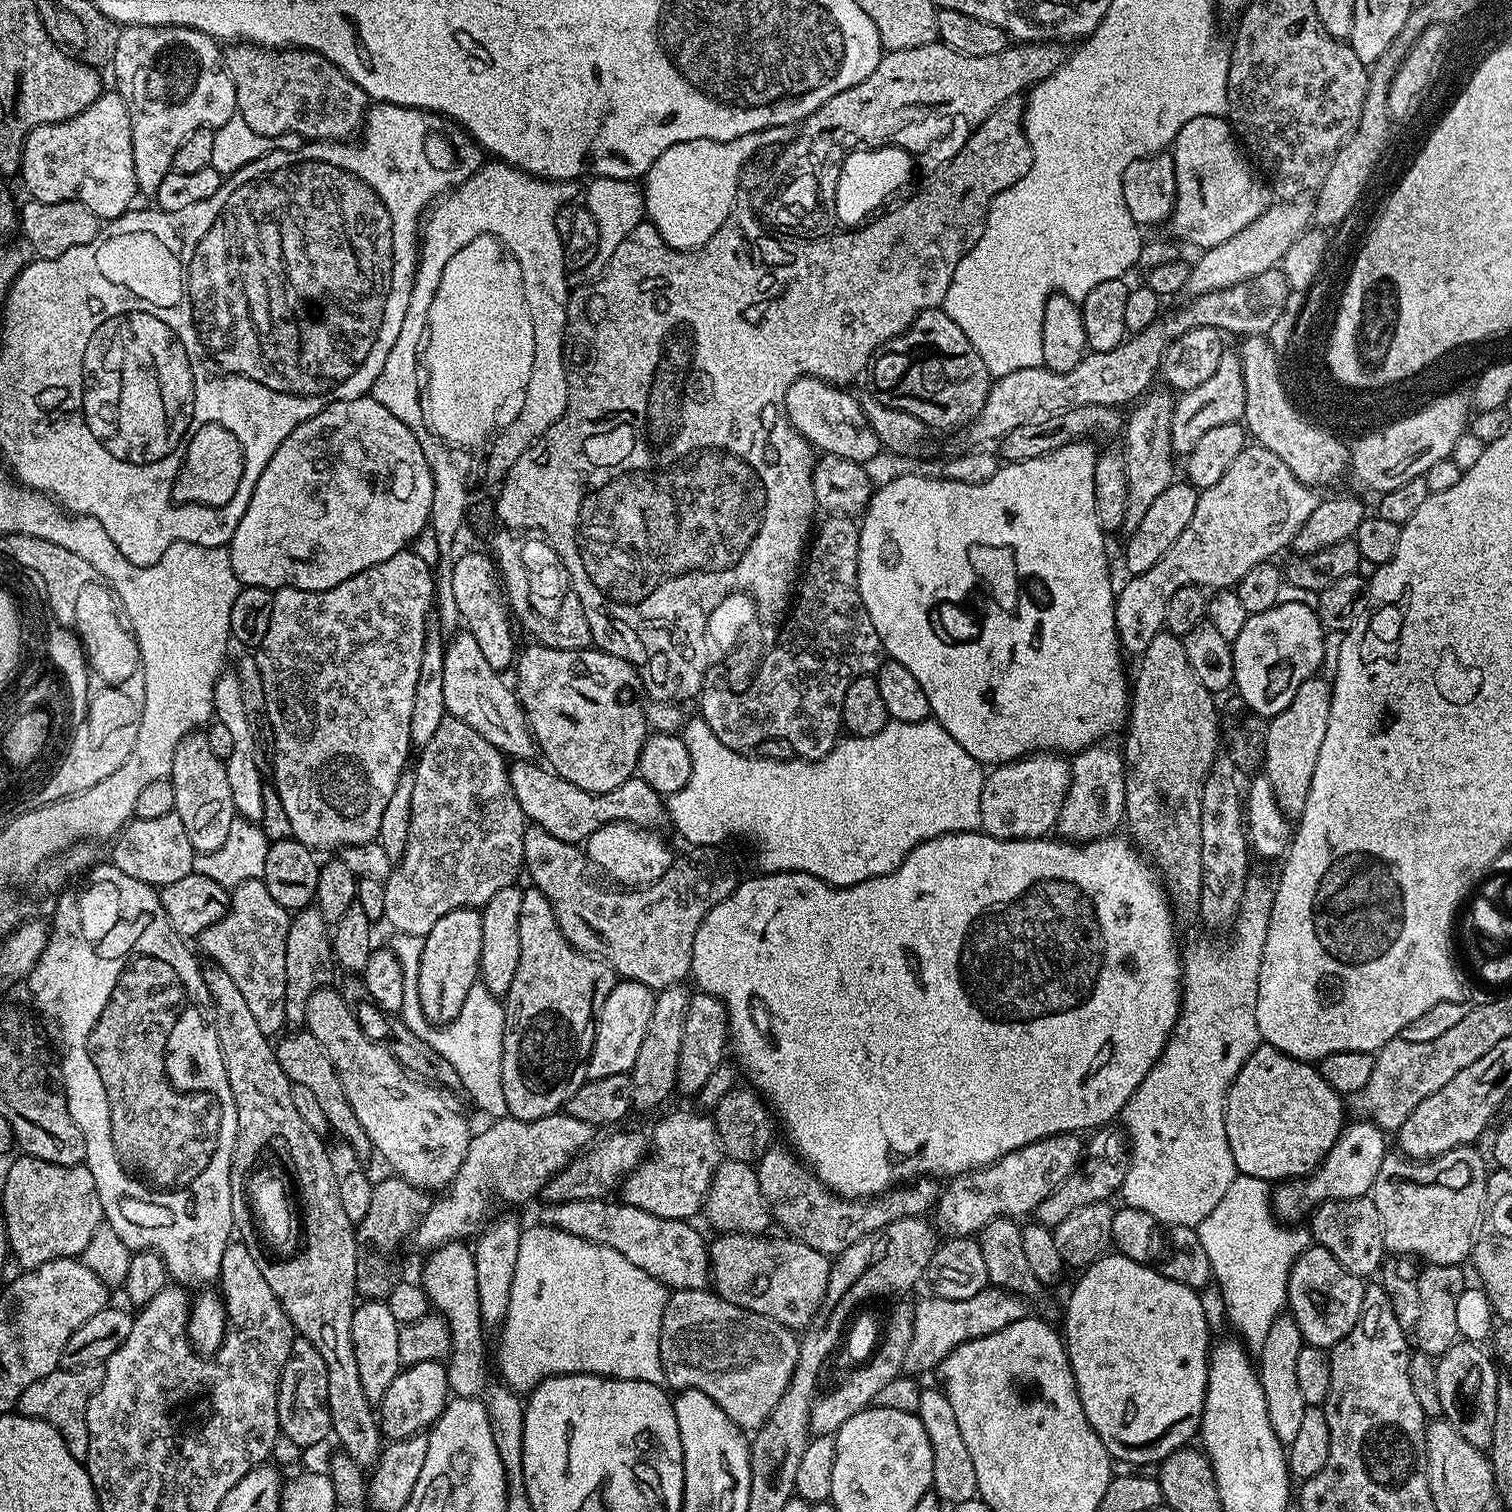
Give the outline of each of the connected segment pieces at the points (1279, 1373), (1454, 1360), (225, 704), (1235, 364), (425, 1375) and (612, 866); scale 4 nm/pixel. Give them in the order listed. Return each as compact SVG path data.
M1282 1314L1274 1326L1270 1326L1266 1342L1258 1349L1258 1375L1262 1382L1262 1394L1266 1394L1266 1414L1270 1414L1270 1428L1274 1434L1278 1434L1280 1443L1285 1446L1294 1442L1302 1417L1309 1407L1302 1398L1302 1389L1298 1387L1298 1354L1305 1346L1292 1315Z
M1463 1338L1457 1339L1455 1344L1450 1346L1437 1360L1436 1369L1438 1370L1438 1398L1442 1402L1442 1416L1447 1420L1470 1446L1487 1450L1490 1446L1490 1438L1494 1438L1494 1409L1498 1402L1498 1382L1501 1375L1498 1373L1498 1364L1491 1355L1483 1352L1479 1343Z
M235 670L221 671L214 686L212 710L219 724L230 730L234 741L234 754L230 754L226 761L226 778L230 781L230 794L234 798L234 806L243 819L259 822L262 818L262 786L266 782L266 776L260 773L260 764L256 761L256 732L252 729L253 721L242 702L242 682L238 680Z
M1226 350L1222 354L1222 362L1218 362L1218 370L1214 370L1214 374L1210 374L1202 386L1194 386L1194 390L1179 393L1170 426L1173 453L1187 454L1194 450L1194 442L1198 442L1206 430L1214 430L1214 426L1237 423L1243 417L1245 402L1246 390L1240 357L1235 351Z
M418 1362L407 1365L390 1382L386 1394L378 1402L380 1431L389 1441L427 1433L448 1405L448 1369L441 1362Z
M627 820L614 822L594 830L586 841L586 855L592 861L593 869L605 872L607 879L616 886L643 886L654 883L666 870L670 870L674 852L668 849L659 831L639 828Z

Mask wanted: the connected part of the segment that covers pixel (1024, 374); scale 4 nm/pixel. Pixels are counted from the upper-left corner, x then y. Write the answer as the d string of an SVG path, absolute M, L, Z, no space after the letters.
M1274 267L1246 282L1238 282L1233 288L1192 296L1189 304L1174 309L1169 316L1161 315L1153 324L1146 326L1146 330L1131 333L1121 344L1114 346L1114 350L1089 351L1074 370L1055 372L1041 366L999 377L988 392L986 406L982 406L975 420L967 425L968 436L976 443L973 445L984 446L987 440L999 442L1014 430L1014 426L1043 420L1046 414L1053 412L1082 406L1116 408L1120 404L1131 405L1153 387L1152 379L1155 376L1157 379L1164 351L1182 334L1199 328L1218 328L1224 334L1237 332L1240 338L1264 336L1288 306L1289 293L1286 277L1279 267Z

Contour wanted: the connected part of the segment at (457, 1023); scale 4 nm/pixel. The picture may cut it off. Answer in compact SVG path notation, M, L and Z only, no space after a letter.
M405 932L393 935L390 941L392 953L402 962L402 1010L399 1015L410 1026L410 1030L420 1040L425 1040L454 1070L458 1070L461 1089L472 1095L472 1100L488 1115L488 1118L503 1118L508 1115L506 1094L502 1094L502 1066L500 1059L504 1053L504 1009L501 997L490 994L483 982L476 983L466 994L466 1002L462 1002L462 1010L448 1024L433 1026L424 1016L418 998L418 966L424 949L423 939Z

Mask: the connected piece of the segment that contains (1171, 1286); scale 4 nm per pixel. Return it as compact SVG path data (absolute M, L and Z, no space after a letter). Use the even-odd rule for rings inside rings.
M1105 1254L1098 1257L1093 1264L1079 1273L1076 1285L1068 1296L1068 1309L1063 1309L1064 1328L1062 1336L1068 1349L1068 1360L1072 1363L1072 1373L1076 1379L1076 1389L1082 1402L1082 1410L1090 1422L1090 1426L1102 1438L1109 1456L1113 1461L1124 1464L1152 1464L1159 1465L1171 1452L1191 1445L1197 1439L1200 1431L1200 1419L1204 1413L1204 1399L1208 1385L1208 1353L1210 1351L1210 1329L1208 1319L1204 1313L1204 1300L1201 1293L1195 1288L1182 1286L1182 1282L1174 1282L1166 1278L1163 1271L1155 1267L1139 1264L1130 1258L1119 1254Z

